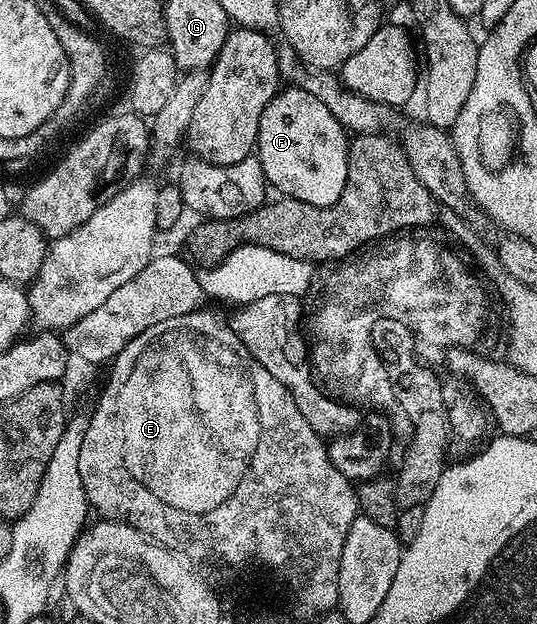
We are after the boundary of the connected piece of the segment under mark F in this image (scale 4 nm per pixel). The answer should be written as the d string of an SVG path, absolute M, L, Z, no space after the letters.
M289 84L278 89L277 95L269 101L267 108L263 108L263 116L259 120L255 157L261 162L266 183L272 189L274 186L278 190L276 192L278 195L312 206L330 206L335 204L335 200L339 200L343 184L347 184L349 143L345 127L339 124L339 120L335 120L327 104L322 104L316 96L311 96L311 92L302 90L300 85Z

